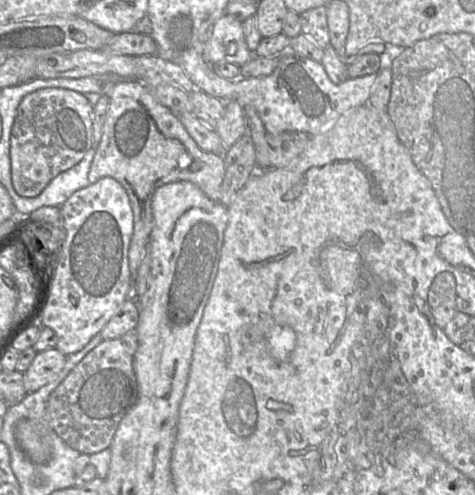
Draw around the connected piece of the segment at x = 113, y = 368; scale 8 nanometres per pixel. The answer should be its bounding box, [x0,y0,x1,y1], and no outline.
[47,331,139,455]

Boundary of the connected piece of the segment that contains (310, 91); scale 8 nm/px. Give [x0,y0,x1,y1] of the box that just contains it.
[177,49,377,135]

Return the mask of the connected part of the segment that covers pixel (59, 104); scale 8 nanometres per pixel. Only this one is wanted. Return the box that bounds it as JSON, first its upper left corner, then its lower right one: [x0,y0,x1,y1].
[10,88,93,197]

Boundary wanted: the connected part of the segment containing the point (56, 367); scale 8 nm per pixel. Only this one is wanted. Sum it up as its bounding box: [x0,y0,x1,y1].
[24,348,67,393]

